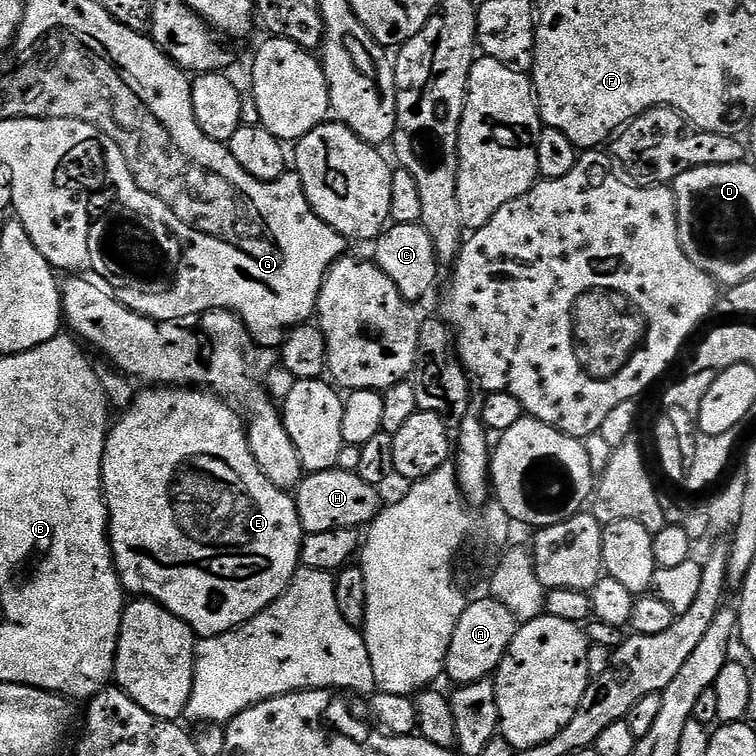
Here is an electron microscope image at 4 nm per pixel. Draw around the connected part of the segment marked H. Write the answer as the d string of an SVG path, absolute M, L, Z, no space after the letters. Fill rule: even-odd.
M339 466L325 472L309 472L294 490L300 526L305 533L335 528L363 529L379 514L382 501L377 485L362 482L355 472L344 472Z

